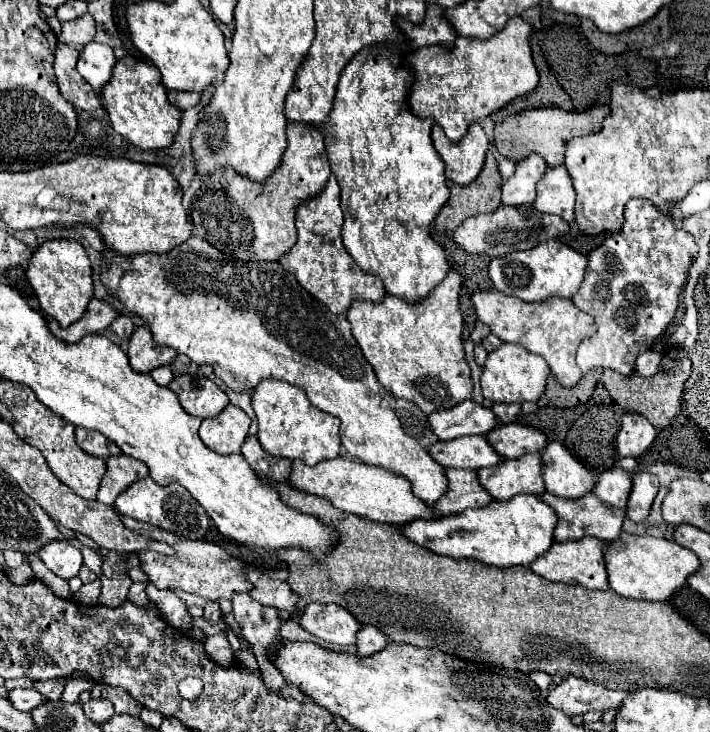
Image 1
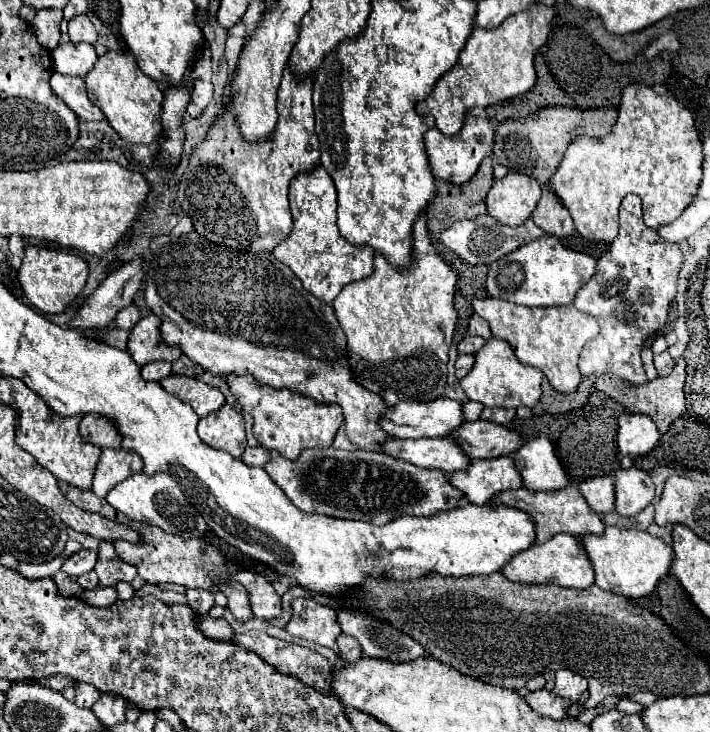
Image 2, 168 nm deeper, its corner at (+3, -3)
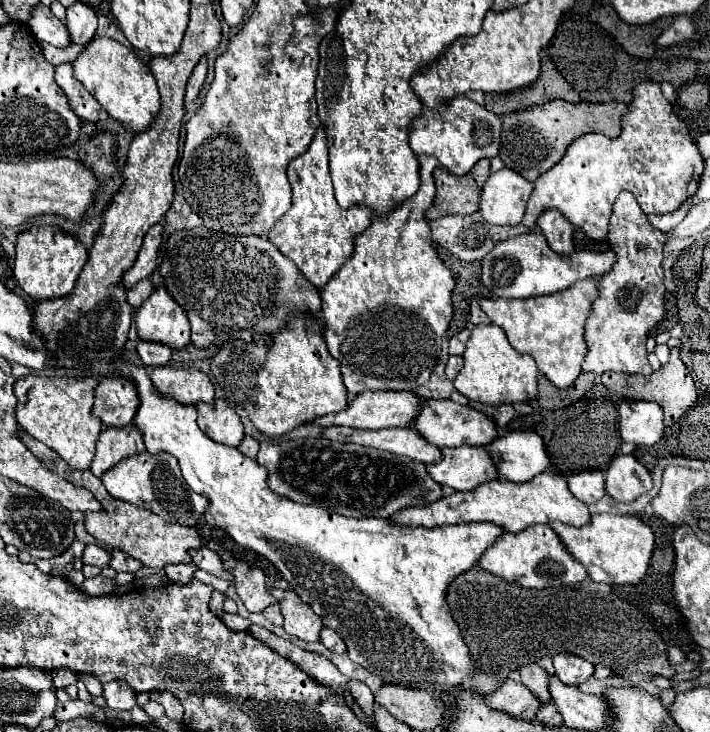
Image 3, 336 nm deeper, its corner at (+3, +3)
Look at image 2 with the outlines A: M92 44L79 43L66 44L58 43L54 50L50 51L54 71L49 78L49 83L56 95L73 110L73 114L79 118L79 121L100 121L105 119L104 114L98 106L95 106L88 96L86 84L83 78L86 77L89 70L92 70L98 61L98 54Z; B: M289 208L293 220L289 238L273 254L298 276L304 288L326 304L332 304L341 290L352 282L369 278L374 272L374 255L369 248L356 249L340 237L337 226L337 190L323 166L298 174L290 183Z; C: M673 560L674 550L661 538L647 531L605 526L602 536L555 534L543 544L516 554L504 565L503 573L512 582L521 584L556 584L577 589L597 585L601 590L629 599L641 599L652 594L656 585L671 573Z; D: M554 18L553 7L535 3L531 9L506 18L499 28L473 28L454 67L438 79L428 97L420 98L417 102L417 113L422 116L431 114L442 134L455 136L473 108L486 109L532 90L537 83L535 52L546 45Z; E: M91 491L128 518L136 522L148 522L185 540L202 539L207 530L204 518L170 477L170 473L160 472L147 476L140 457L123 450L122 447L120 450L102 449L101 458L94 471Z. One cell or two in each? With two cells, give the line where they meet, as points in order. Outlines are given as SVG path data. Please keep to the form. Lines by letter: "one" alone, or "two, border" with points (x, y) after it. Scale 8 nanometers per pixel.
A: two, border (54, 71), (57, 70), (61, 73), (77, 75), (82, 78)
B: one
C: two, border (579, 537), (585, 553), (591, 561), (595, 584)
D: one
E: two, border (143, 471), (134, 473), (120, 481), (105, 498)

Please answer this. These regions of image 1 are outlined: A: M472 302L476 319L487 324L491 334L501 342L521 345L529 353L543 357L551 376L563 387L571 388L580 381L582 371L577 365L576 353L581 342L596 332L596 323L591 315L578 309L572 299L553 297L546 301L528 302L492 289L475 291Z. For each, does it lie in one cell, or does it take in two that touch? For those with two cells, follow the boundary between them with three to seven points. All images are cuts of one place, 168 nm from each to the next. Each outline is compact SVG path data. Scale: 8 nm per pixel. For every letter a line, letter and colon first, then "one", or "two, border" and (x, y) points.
A: one

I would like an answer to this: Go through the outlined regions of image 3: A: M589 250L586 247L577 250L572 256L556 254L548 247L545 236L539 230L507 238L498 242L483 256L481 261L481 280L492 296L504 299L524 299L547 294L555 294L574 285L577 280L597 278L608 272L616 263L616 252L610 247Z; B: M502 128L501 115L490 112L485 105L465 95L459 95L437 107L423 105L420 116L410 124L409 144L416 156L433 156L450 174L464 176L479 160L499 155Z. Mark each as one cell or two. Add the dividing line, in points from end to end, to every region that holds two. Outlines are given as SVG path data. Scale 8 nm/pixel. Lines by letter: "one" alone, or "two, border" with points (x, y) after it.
A: one
B: one

